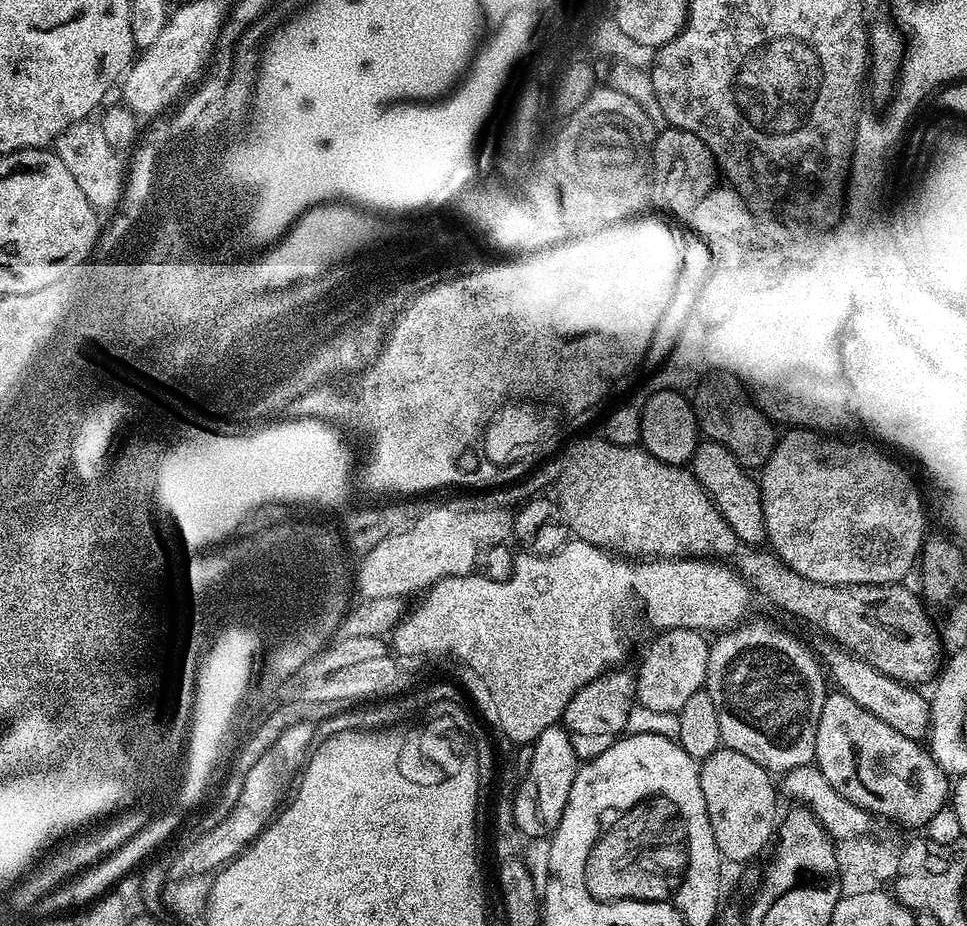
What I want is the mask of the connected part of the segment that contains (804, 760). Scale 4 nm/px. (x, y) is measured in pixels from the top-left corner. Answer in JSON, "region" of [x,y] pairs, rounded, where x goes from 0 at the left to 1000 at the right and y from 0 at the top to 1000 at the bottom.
{"region":[[[770,672],[741,686],[732,701],[728,743],[743,771],[748,807],[780,819],[796,836],[810,836],[843,822],[846,775],[854,751],[852,739],[854,730],[849,718],[844,718],[839,706],[821,688],[815,688],[798,674]]]}

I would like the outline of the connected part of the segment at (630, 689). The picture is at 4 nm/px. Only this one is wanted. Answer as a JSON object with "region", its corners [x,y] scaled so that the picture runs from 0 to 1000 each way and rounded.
{"region":[[[630,724],[614,737],[602,741],[602,745],[598,745],[598,749],[594,749],[585,762],[581,782],[587,787],[596,815],[601,822],[618,819],[618,814],[641,798],[647,787],[647,775],[656,762],[658,745],[655,727],[641,725],[645,724]]]}

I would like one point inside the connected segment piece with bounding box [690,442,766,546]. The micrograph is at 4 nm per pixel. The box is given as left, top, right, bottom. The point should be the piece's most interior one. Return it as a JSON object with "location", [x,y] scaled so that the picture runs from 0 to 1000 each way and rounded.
{"location":[750,519]}

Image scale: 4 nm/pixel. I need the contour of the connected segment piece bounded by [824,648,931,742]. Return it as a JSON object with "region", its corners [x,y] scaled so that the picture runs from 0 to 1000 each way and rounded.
{"region":[[[858,700],[854,706],[854,715],[852,714],[852,724],[857,735],[861,735],[868,746],[873,747],[887,762],[915,780],[929,793],[948,801],[959,796],[963,759],[958,752],[953,753],[949,748],[952,746],[905,725],[898,716],[870,700]]]}

